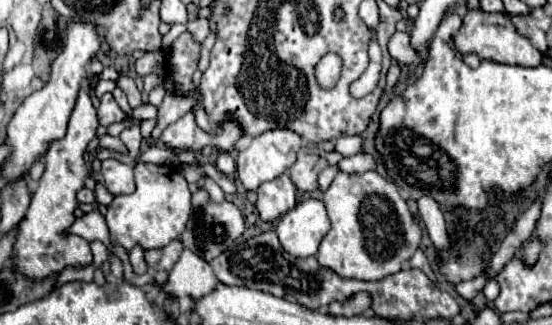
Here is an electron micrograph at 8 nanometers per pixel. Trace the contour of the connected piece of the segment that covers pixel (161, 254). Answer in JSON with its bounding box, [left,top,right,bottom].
[145,239,183,271]

